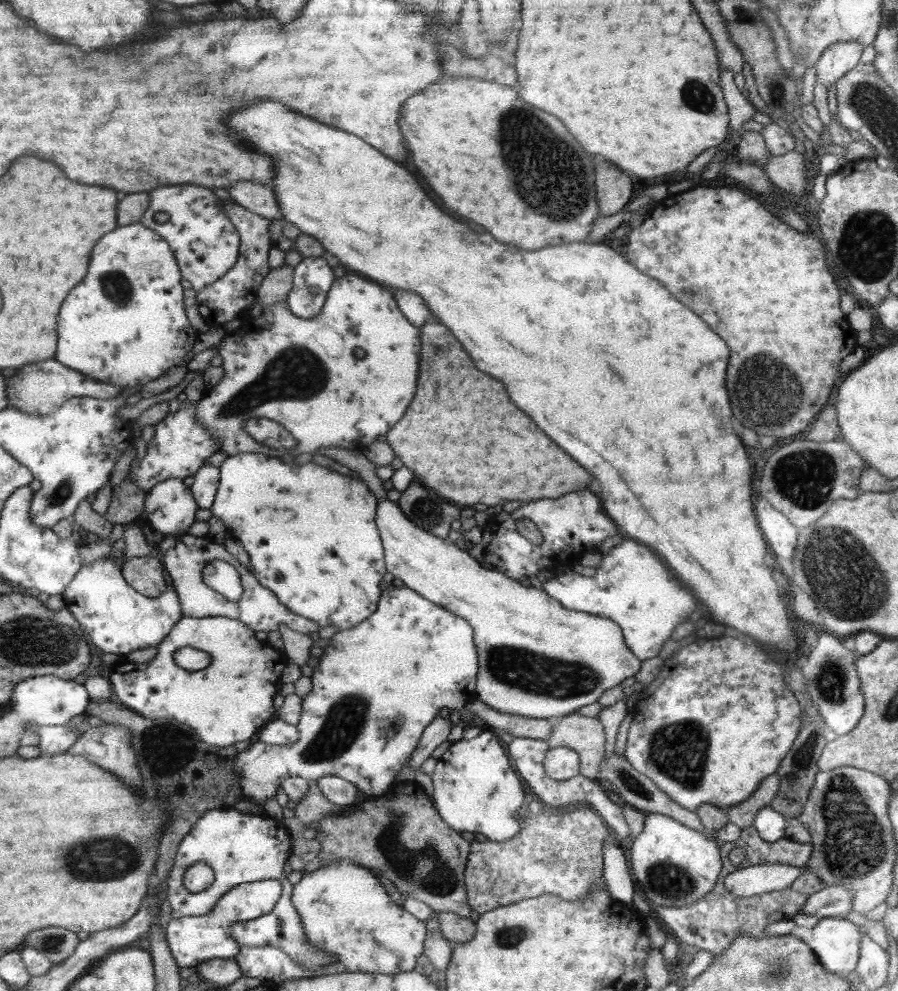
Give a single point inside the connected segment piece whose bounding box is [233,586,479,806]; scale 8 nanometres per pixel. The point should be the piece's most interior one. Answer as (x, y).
(377, 686)

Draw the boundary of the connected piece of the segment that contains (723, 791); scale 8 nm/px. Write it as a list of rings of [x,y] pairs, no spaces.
[[[730,636],[714,640],[700,638],[681,647],[676,655],[663,660],[660,674],[640,695],[627,734],[624,757],[632,768],[653,780],[674,802],[692,812],[706,803],[724,810],[744,802],[764,778],[778,770],[800,730],[802,710],[784,682],[782,668],[750,638],[748,642]]]

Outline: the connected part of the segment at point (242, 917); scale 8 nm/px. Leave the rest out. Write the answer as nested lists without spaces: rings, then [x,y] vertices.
[[[264,880],[238,884],[226,891],[213,909],[202,916],[181,916],[168,922],[167,940],[176,964],[181,967],[196,966],[210,959],[228,959],[238,955],[240,946],[231,936],[231,924],[244,923],[269,913],[281,895],[281,884]]]

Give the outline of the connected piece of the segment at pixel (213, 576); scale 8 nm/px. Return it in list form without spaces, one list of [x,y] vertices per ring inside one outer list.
[[[211,560],[202,569],[203,581],[222,594],[230,602],[236,602],[242,596],[244,586],[241,585],[240,575],[229,562]]]

